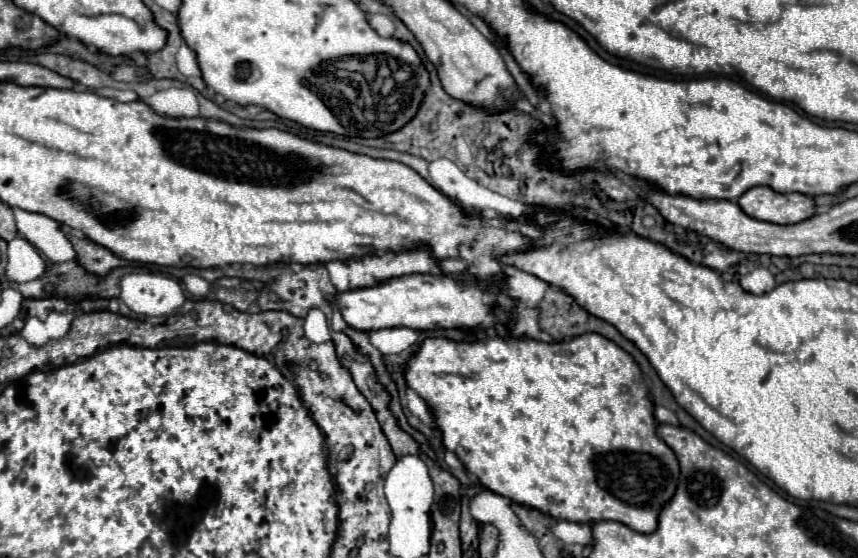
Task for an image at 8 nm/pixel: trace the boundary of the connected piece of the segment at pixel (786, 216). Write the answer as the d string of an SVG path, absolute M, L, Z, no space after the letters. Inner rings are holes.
M753 186L739 196L741 210L755 218L775 224L797 224L815 212L811 196L805 194L779 194L769 186Z

